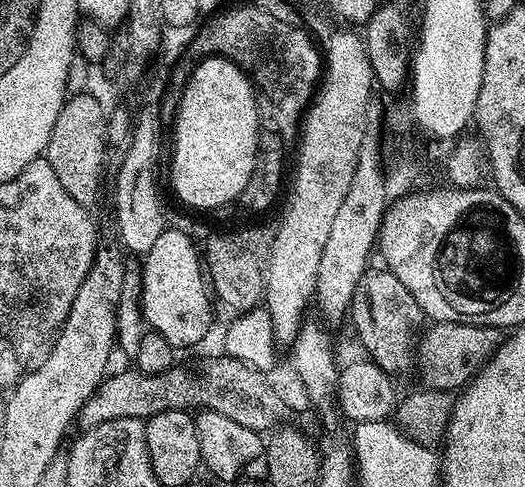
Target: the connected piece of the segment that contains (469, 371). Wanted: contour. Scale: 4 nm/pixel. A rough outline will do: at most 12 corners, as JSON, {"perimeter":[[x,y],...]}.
{"perimeter":[[439,323],[416,347],[421,386],[465,388],[502,344],[501,327]]}

